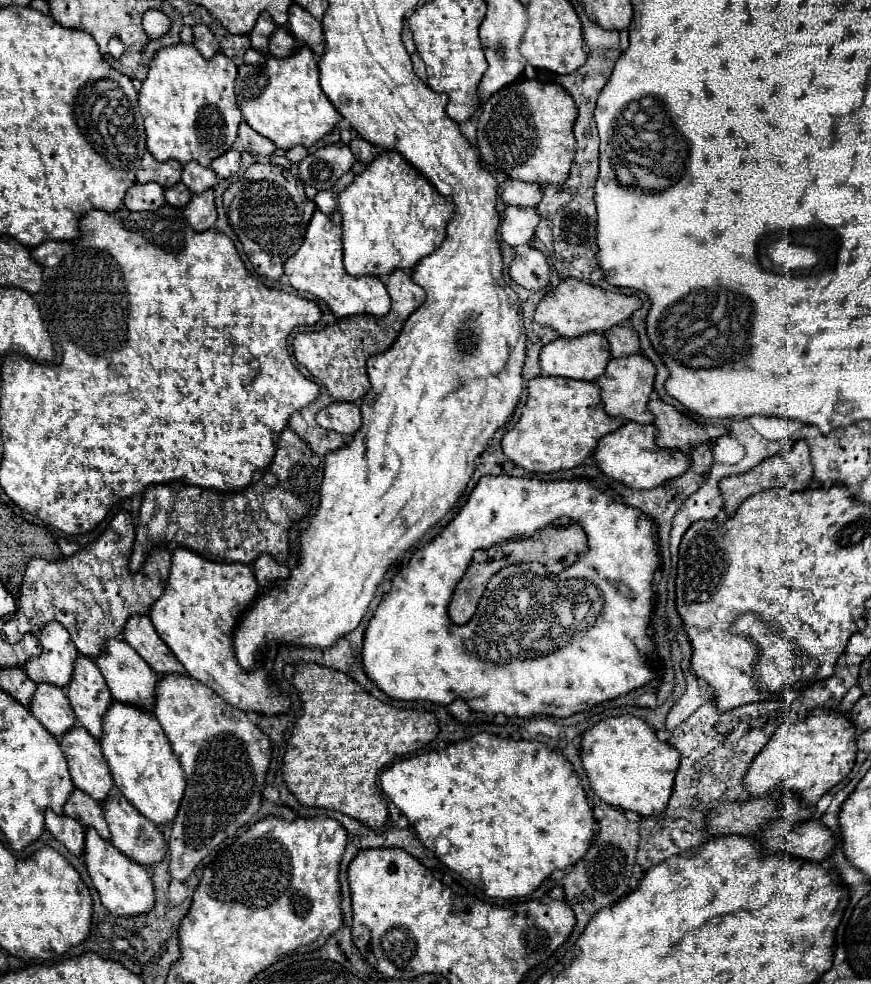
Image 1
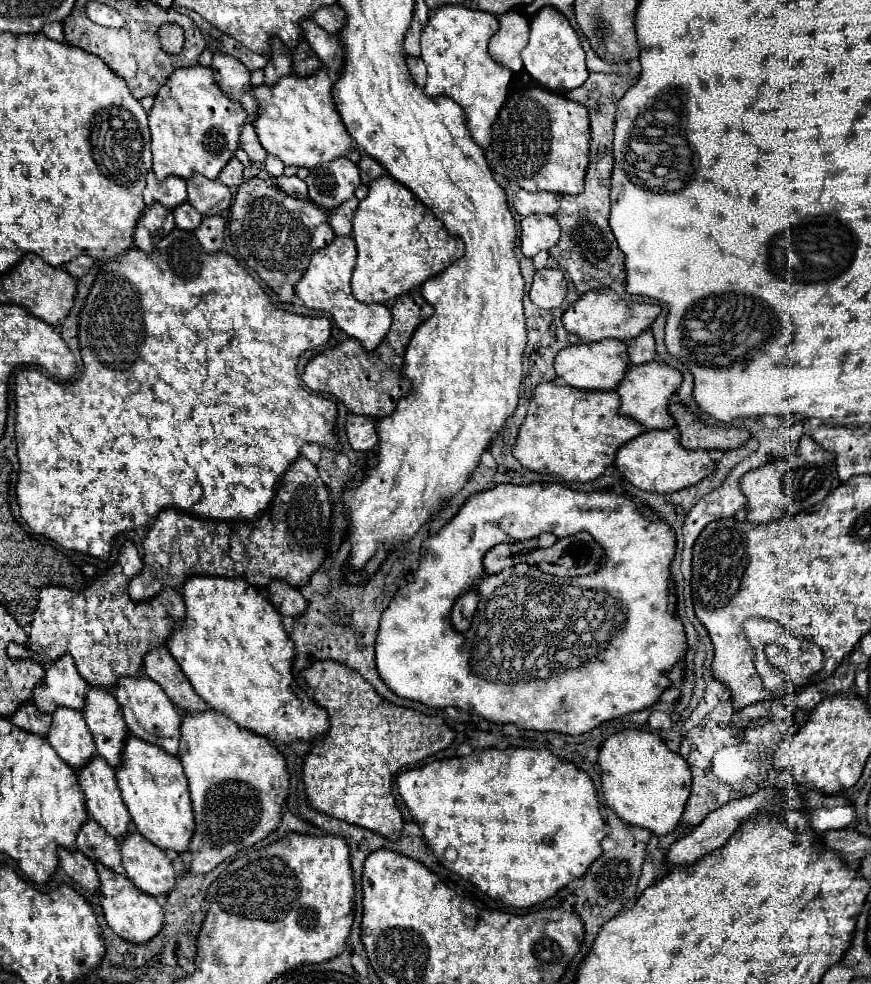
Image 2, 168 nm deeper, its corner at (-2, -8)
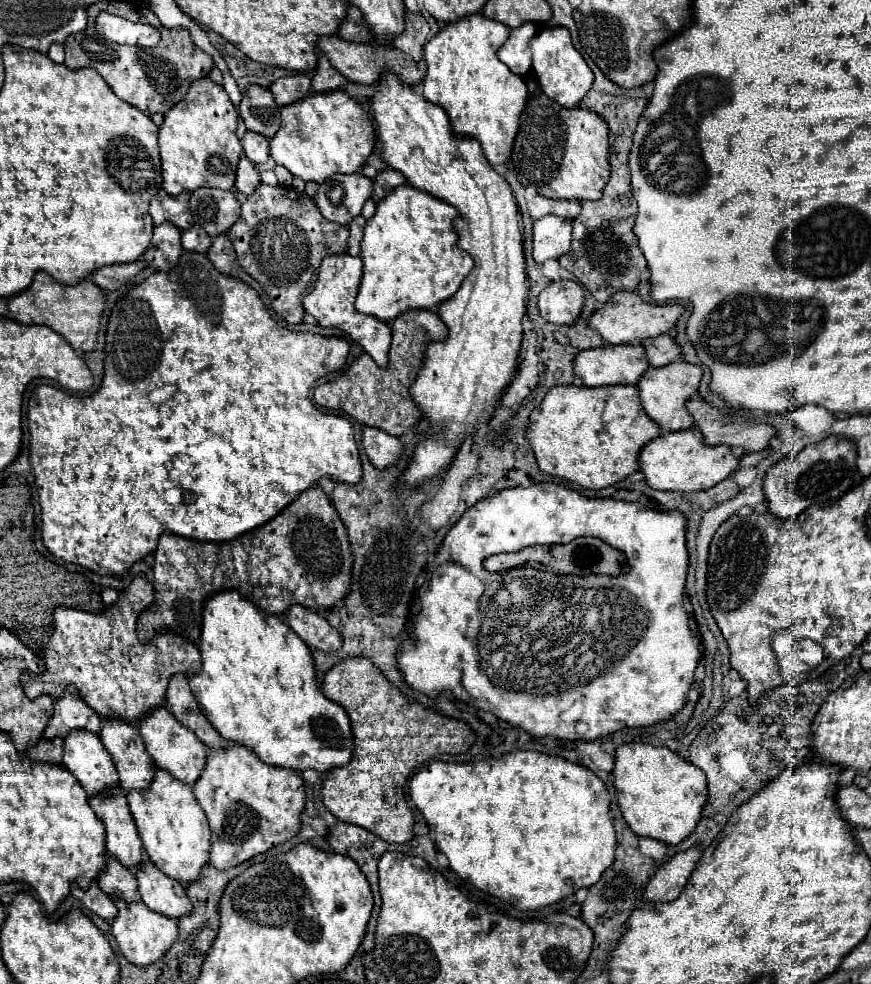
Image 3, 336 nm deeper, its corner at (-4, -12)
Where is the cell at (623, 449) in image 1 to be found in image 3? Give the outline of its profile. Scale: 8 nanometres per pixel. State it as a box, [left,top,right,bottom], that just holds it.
[638,428,738,492]

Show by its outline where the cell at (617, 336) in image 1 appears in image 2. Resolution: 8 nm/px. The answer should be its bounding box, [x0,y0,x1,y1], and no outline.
[628,332,656,364]

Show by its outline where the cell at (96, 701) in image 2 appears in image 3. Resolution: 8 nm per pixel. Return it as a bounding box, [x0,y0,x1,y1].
[98,716,154,792]

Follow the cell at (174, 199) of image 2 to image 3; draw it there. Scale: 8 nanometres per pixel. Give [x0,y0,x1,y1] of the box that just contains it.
[150,190,192,230]

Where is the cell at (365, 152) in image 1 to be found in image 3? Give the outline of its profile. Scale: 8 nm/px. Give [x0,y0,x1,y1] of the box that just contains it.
[372,168,406,202]

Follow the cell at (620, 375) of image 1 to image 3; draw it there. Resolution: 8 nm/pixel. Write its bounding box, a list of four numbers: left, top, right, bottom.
[636,360,702,432]

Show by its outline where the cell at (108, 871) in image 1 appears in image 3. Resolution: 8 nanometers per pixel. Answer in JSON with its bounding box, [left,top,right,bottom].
[110,896,178,966]

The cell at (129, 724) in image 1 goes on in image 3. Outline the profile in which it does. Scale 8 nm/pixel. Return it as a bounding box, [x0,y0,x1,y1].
[126,768,210,884]

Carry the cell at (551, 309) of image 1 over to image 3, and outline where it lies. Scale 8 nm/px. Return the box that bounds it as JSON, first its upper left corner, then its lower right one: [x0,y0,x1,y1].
[588,292,684,344]

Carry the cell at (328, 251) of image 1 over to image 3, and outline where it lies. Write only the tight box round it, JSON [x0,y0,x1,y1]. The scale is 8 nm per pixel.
[302,252,392,366]

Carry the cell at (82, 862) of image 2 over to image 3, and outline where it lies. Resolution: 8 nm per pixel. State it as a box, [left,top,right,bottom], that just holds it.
[70,882,116,920]

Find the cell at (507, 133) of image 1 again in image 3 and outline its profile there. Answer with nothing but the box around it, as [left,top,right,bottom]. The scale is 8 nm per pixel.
[510,94,608,200]

